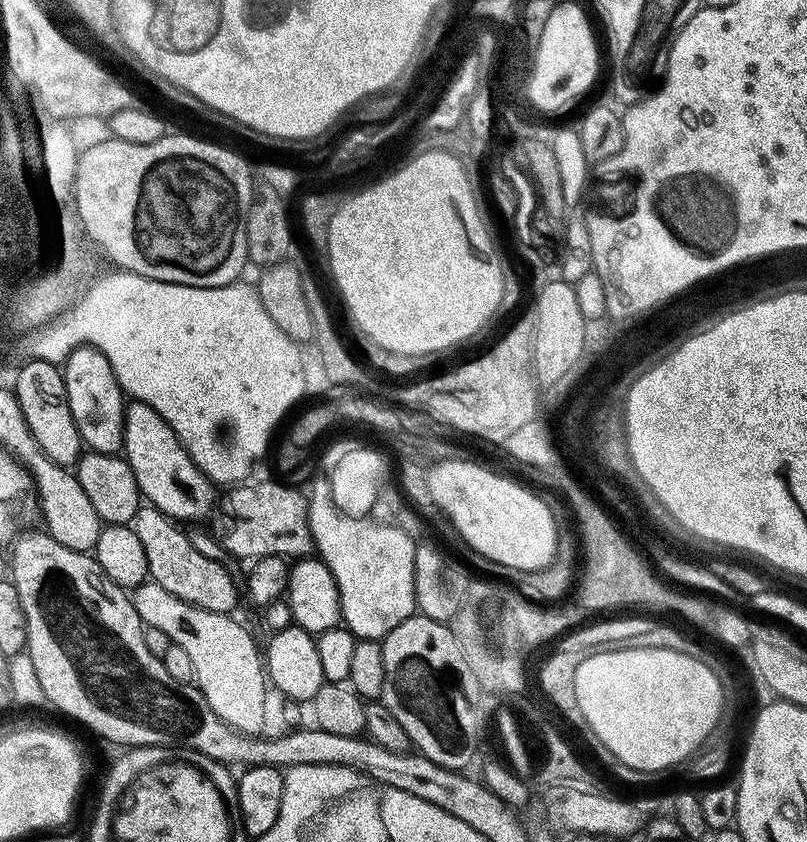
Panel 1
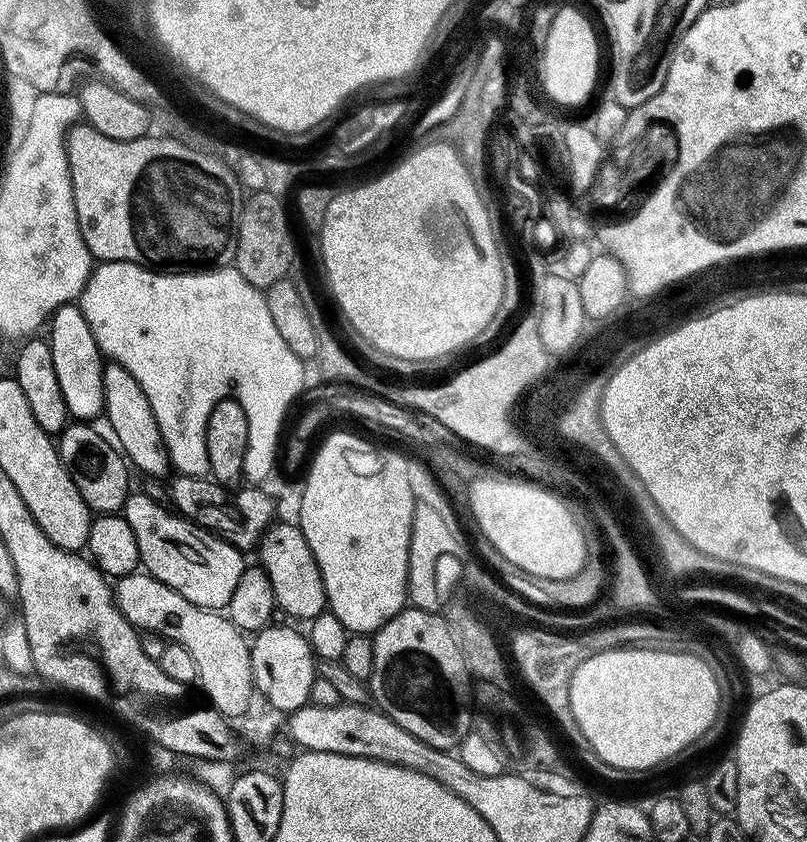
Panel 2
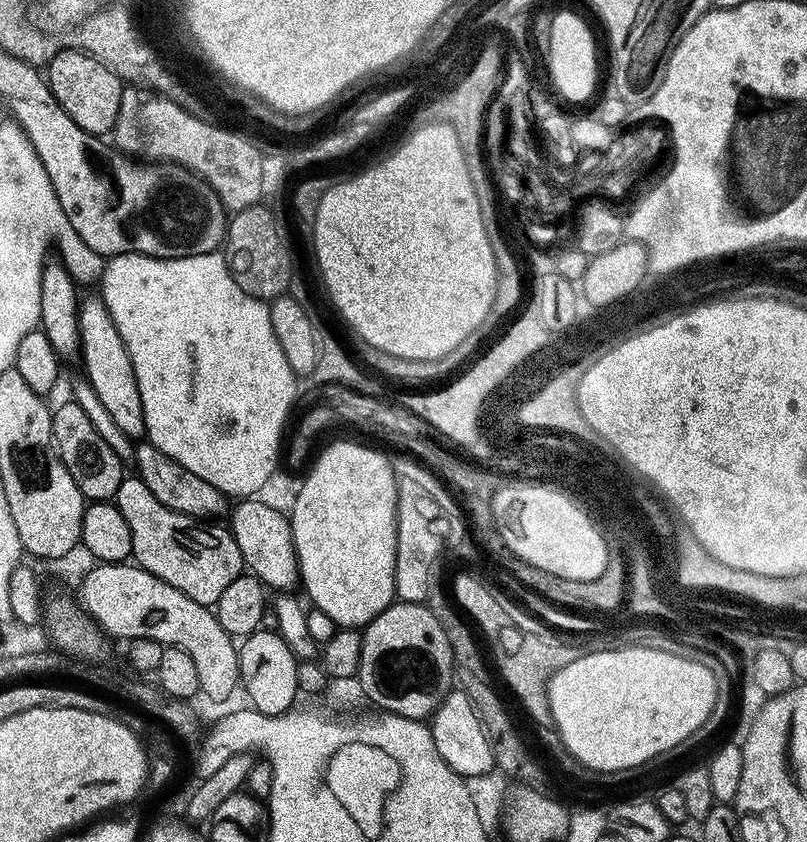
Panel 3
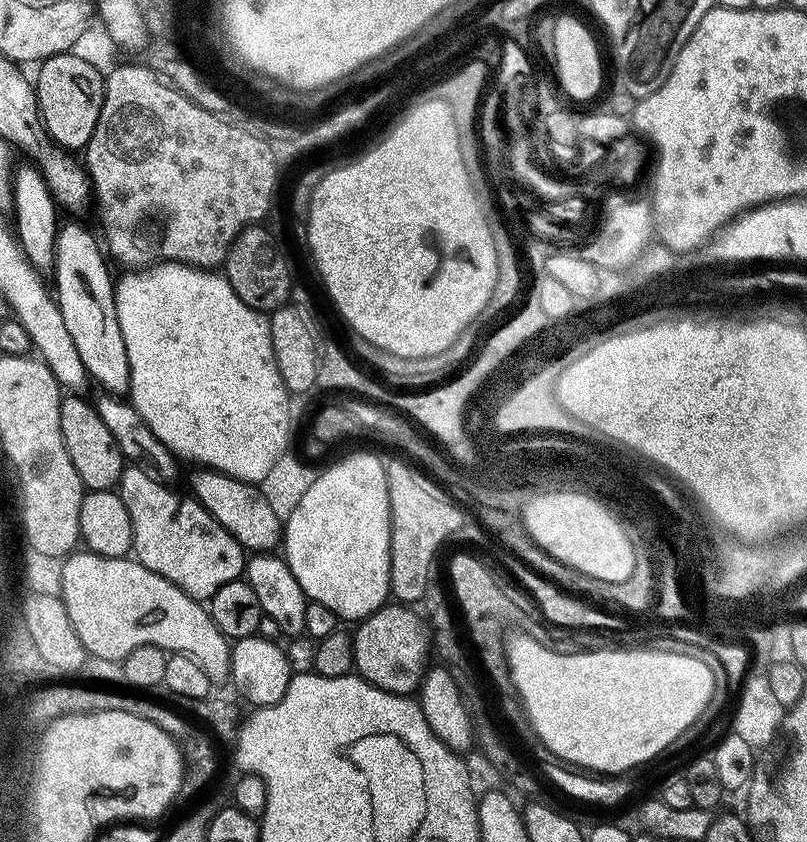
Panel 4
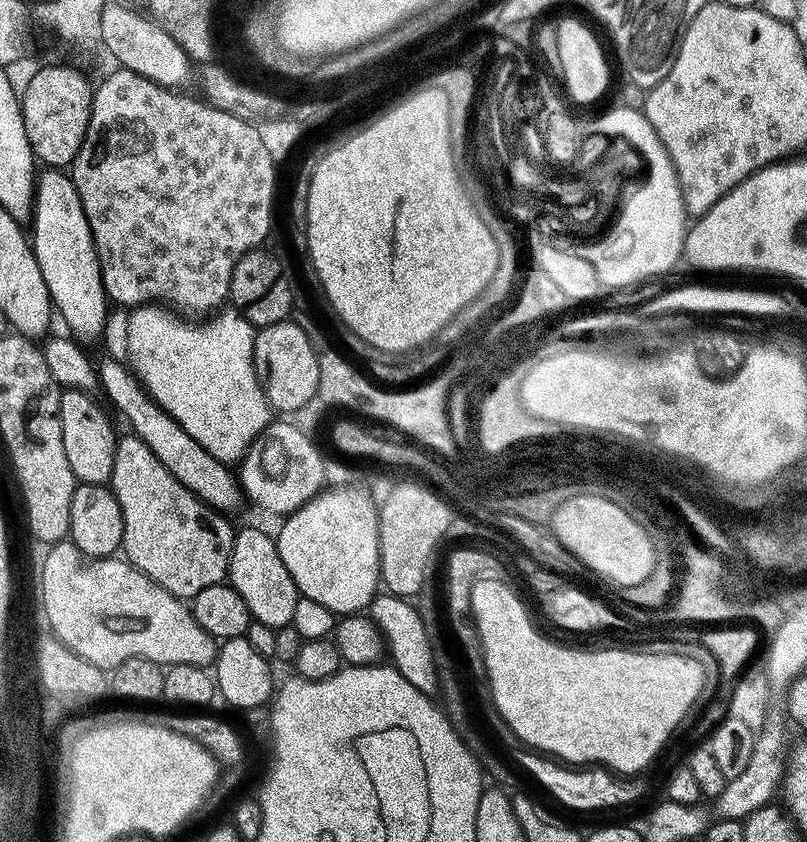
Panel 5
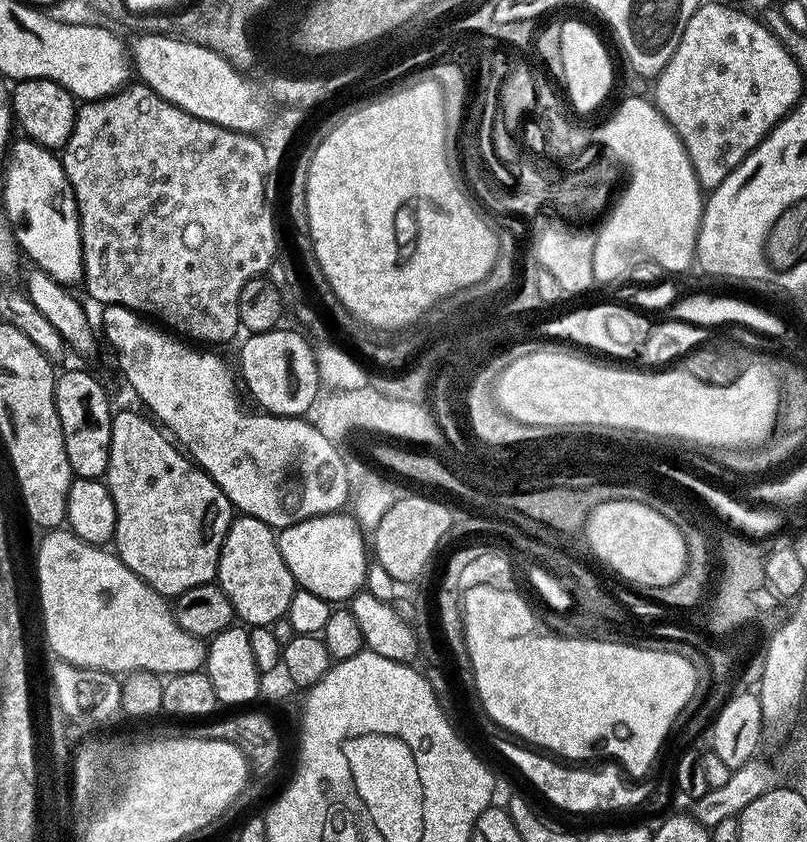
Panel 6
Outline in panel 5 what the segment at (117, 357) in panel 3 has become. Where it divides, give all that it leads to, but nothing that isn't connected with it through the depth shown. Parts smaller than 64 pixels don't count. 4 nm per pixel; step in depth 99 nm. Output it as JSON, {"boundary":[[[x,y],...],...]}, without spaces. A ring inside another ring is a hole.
{"boundary":[[[44,170],[39,173],[32,205],[30,243],[53,309],[58,316],[60,312],[70,330],[68,332],[80,342],[102,335],[110,301],[102,286],[94,238],[90,234],[78,190],[67,171]]]}

